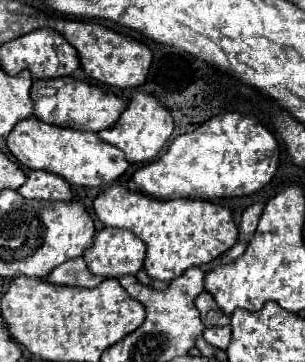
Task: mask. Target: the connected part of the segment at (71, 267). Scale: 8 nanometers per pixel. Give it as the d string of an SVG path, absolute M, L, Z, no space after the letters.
M72 258L66 264L60 264L58 268L54 268L54 272L50 272L50 276L46 278L48 282L54 284L68 284L68 286L82 286L82 288L96 288L102 280L106 280L104 276L94 276L88 268L86 262L82 258Z

